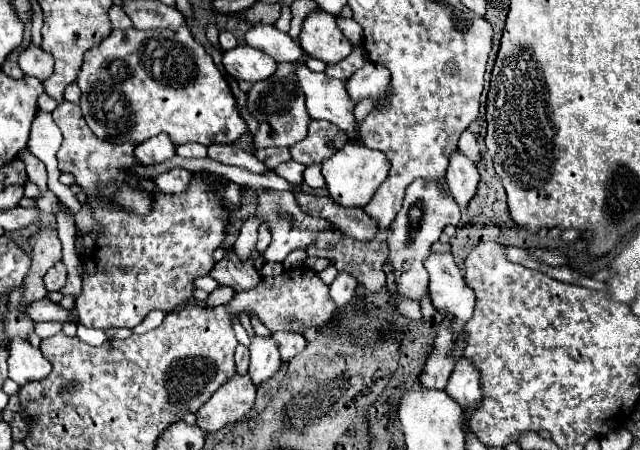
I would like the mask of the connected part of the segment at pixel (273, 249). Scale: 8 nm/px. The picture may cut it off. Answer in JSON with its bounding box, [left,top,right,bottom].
[254,189,338,263]

